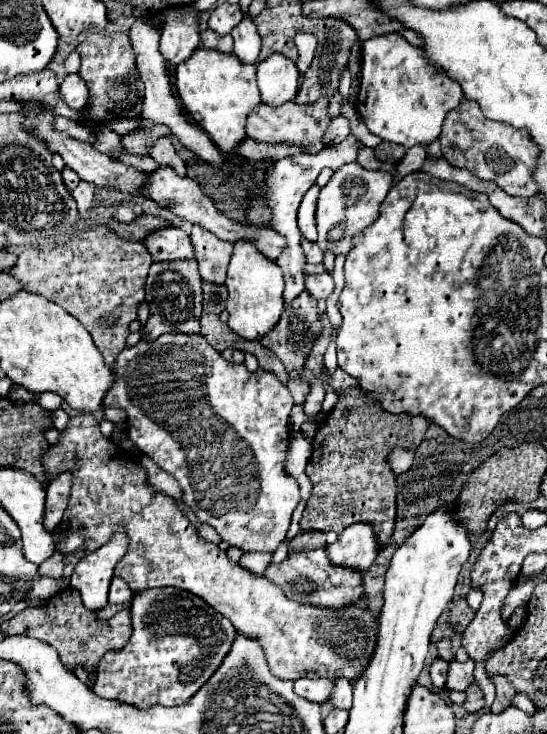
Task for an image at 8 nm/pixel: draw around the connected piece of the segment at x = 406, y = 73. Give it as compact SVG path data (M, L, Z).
M390 33L384 37L372 37L362 41L362 79L360 93L356 99L356 109L362 115L368 129L380 139L402 143L412 147L416 143L432 143L438 139L446 115L462 103L464 91L458 81L450 79L444 71L438 71L422 47L410 45L400 33Z

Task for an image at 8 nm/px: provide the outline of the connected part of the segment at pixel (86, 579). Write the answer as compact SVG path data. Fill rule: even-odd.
M118 527L112 541L96 551L86 551L76 563L70 587L80 591L82 601L90 611L98 611L108 603L108 587L114 577L114 567L124 555L126 545L128 537L124 527Z

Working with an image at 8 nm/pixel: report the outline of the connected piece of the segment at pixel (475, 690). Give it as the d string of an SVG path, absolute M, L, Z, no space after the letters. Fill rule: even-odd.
M472 683L468 689L466 689L466 701L464 701L464 709L474 713L474 711L480 711L484 707L484 699L482 699L482 691L476 683Z

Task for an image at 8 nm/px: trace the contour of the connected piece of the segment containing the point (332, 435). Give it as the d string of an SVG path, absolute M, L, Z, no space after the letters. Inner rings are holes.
M336 369L328 377L330 387L338 393L338 403L334 409L326 415L324 421L320 421L316 435L312 439L312 457L306 465L306 475L312 481L312 497L306 503L304 515L300 519L302 531L334 531L342 533L348 525L358 521L368 521L376 527L378 541L382 545L388 543L392 531L394 531L394 519L396 519L396 495L398 495L398 483L396 475L392 473L392 467L388 463L388 455L392 449L406 449L416 451L418 443L424 439L428 429L428 419L424 415L394 415L386 411L378 399L372 395L366 397L364 389L358 385L358 379L348 377L342 369Z

